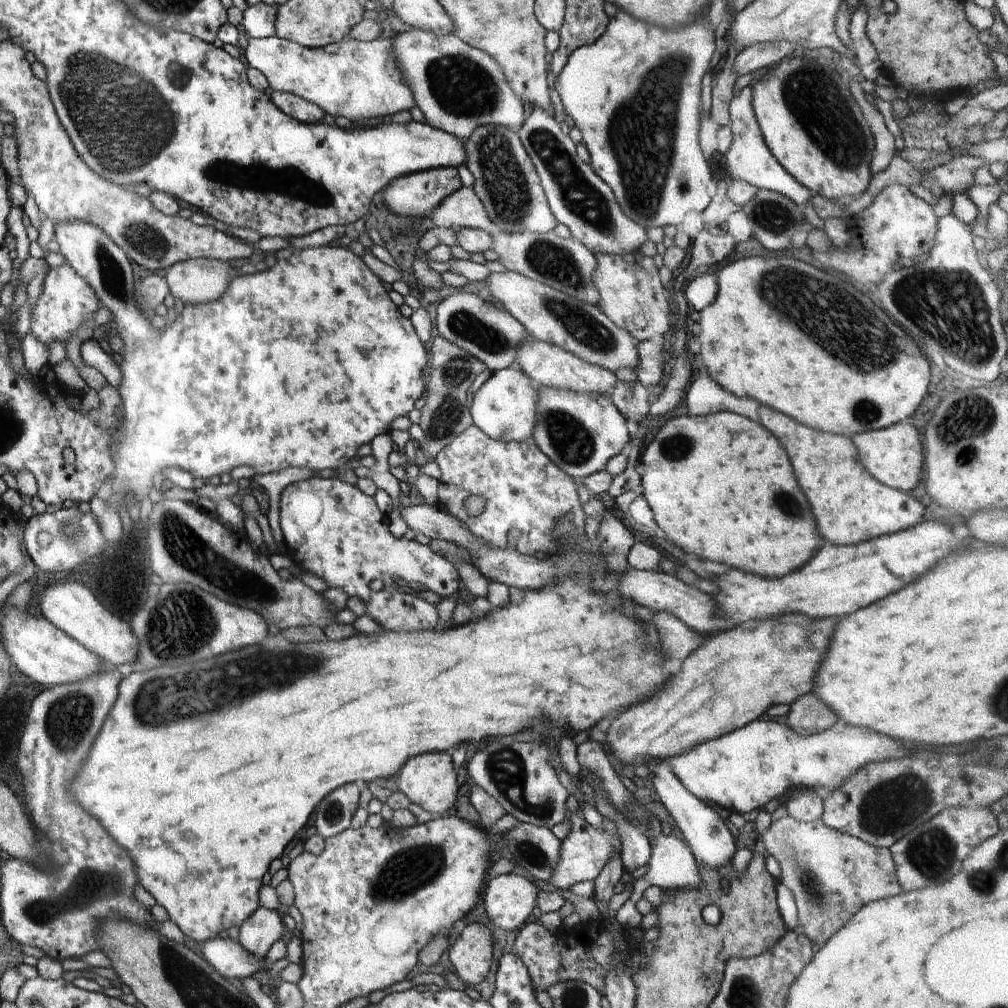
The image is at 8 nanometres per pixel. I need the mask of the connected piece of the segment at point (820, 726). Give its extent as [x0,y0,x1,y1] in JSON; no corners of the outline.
[785,693,839,736]

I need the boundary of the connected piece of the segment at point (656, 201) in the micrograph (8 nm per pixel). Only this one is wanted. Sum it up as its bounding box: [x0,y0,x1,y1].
[554,10,716,228]

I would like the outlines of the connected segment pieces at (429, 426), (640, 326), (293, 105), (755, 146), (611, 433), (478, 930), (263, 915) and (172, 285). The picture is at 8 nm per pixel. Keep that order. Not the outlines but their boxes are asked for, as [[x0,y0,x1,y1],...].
[[419,336,486,460],[592,250,671,341],[270,90,325,124],[720,86,812,208],[533,387,632,480],[445,922,494,986],[239,906,285,958],[164,258,237,304]]

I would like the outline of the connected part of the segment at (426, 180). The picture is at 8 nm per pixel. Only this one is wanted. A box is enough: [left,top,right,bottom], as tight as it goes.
[384,168,463,222]

